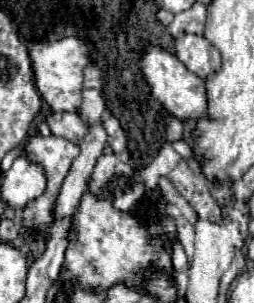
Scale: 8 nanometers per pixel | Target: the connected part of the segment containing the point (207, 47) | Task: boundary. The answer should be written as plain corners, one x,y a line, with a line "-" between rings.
184,34
176,38
176,56
184,62
184,66
200,78
214,74
220,70
220,52
198,34

